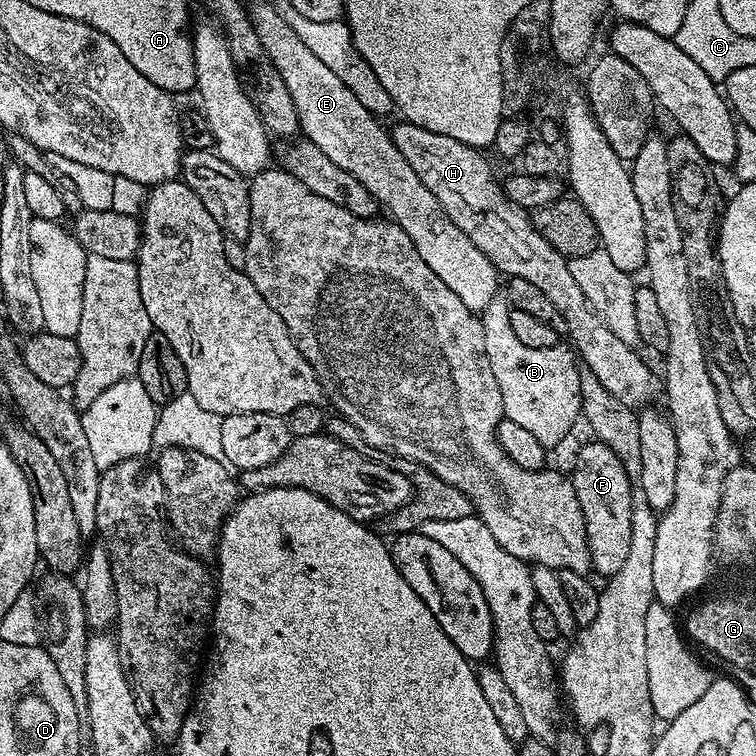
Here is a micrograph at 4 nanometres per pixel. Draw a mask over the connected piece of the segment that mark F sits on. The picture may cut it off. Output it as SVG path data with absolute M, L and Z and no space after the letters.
M593 439L592 444L584 444L580 448L580 453L576 456L576 465L570 471L570 479L574 490L578 494L578 502L582 506L584 515L584 525L586 526L586 538L590 546L590 558L592 559L593 569L601 572L604 578L611 578L622 570L622 565L626 562L626 557L630 551L630 524L632 514L632 494L634 482L626 474L618 454L610 450L602 441Z

